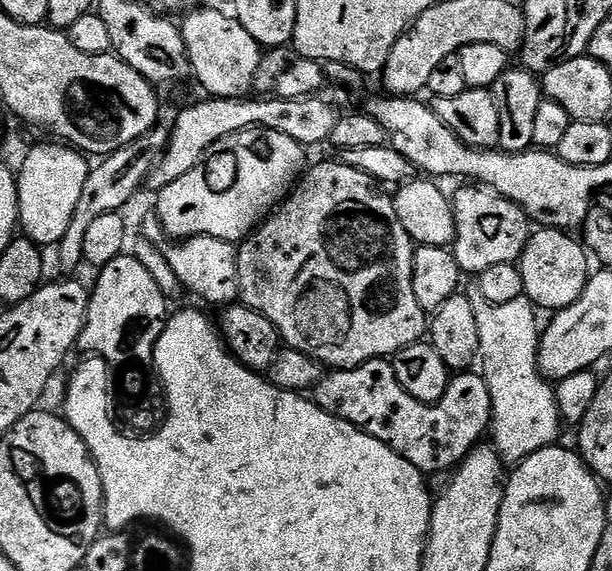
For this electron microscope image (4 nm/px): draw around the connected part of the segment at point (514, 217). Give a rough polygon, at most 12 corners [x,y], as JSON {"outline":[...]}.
{"outline":[[481,185],[452,192],[462,272],[517,263],[531,220]]}

